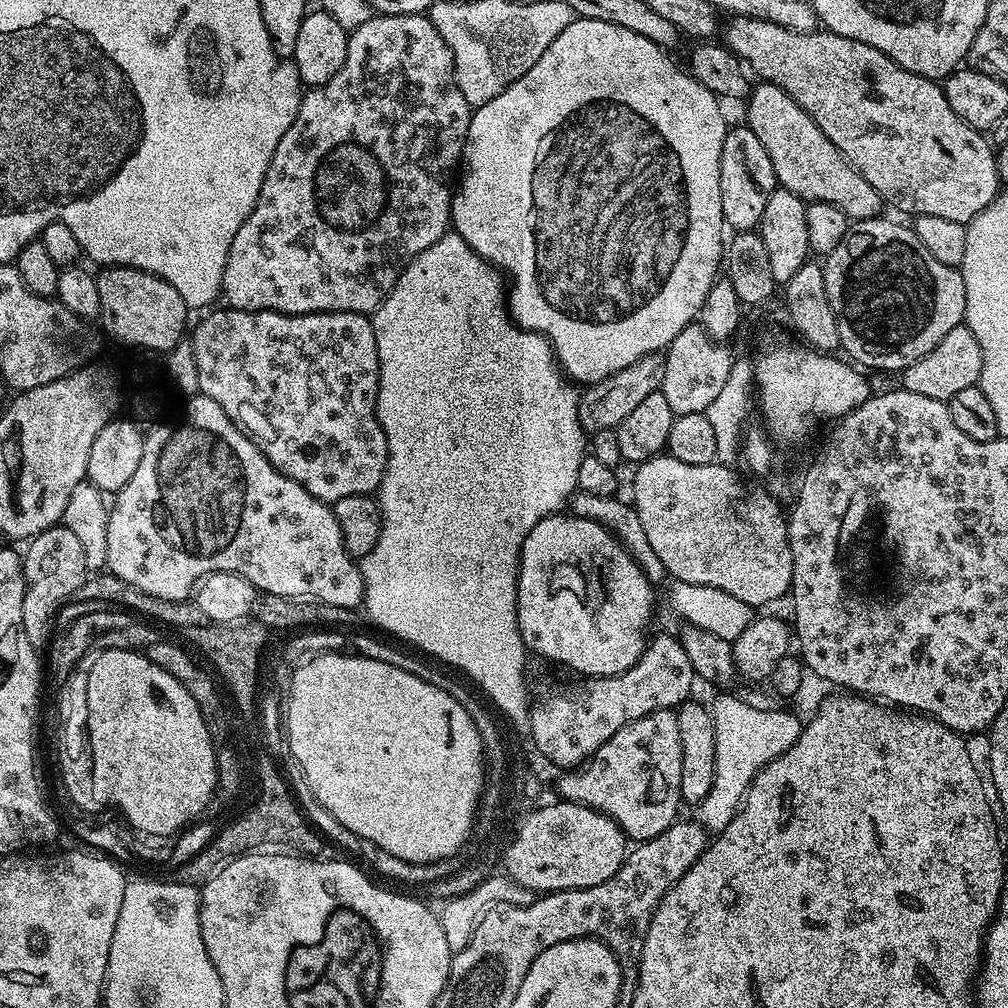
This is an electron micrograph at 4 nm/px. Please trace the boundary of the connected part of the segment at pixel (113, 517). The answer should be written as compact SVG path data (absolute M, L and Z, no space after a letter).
M197 394L187 397L183 403L180 413L173 420L158 425L152 433L149 431L145 435L142 462L138 462L138 470L134 470L134 478L130 478L130 482L126 482L122 491L115 493L114 503L108 514L108 529L106 530L107 571L113 576L122 578L122 582L126 582L154 598L166 598L167 600L189 599L193 595L196 585L211 572L236 572L247 578L261 593L269 596L287 598L312 594L322 602L329 603L330 606L346 607L349 610L359 609L364 602L364 583L360 566L353 557L349 556L346 546L342 542L342 530L334 518L331 507L310 495L301 484L278 471L262 454L262 450L258 450L258 446L254 446L251 438L228 417L226 410L222 410L222 406L218 406L218 402L214 402L214 398Z

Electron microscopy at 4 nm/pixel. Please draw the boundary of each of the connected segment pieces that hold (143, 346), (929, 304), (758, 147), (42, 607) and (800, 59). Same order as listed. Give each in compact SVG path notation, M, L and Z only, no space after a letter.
M108 266L95 277L98 296L100 298L99 322L104 323L104 328L120 344L125 344L128 348L143 350L146 352L168 353L174 346L178 346L185 339L189 331L188 315L190 309L186 302L182 302L182 294L170 286L161 276L150 274L146 270L137 268L117 268Z
M884 219L855 221L842 242L823 257L822 267L826 278L826 298L830 298L830 306L834 306L843 355L861 369L877 368L880 372L900 374L930 354L930 350L934 350L950 330L964 323L966 286L960 269L938 262L938 258L918 242L909 225L907 228L904 224Z
M746 126L729 127L722 142L720 159L720 189L725 225L732 232L750 232L759 229L762 210L766 210L766 202L770 202L770 194L777 186L770 154L766 154L766 146L758 142L758 134L754 134L754 130Z
M57 526L47 528L42 534L31 537L23 549L22 559L24 562L24 597L22 598L22 626L26 630L26 638L30 646L37 650L47 649L53 635L52 619L60 612L60 607L67 602L71 596L75 597L84 585L84 581L90 575L90 569L86 562L86 554L82 554L82 545L78 542L78 537L69 528Z
M732 16L729 21L723 25L722 40L732 55L749 69L752 67L761 81L786 90L887 203L889 200L894 207L912 212L913 217L934 214L934 218L950 218L950 222L967 226L1001 191L998 156L989 137L950 110L950 102L946 102L944 89L937 81L898 66L866 42L842 38L827 30L799 32L749 16Z

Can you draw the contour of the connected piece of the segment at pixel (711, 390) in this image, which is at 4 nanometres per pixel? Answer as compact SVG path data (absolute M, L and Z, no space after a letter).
M693 322L684 327L670 343L663 353L666 374L662 378L660 392L666 394L666 402L674 415L704 413L714 402L714 397L722 391L730 375L733 353L727 352L721 341L715 340L698 322Z

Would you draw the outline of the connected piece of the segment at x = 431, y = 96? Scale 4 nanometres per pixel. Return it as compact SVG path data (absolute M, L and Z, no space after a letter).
M374 14L366 22L362 22L362 26L351 29L346 62L340 67L338 74L334 74L334 78L324 84L309 87L301 95L298 114L290 130L282 134L282 142L278 142L274 158L270 158L258 202L246 222L242 222L242 230L234 234L234 242L226 258L222 289L227 307L247 312L284 312L288 316L301 316L311 312L375 312L390 294L390 290L394 290L404 265L422 254L422 250L434 246L434 242L438 242L438 238L442 238L445 232L449 231L454 177L462 164L464 139L468 137L472 114L473 109L469 108L466 98L462 98L462 90L458 90L456 67L452 61L450 46L442 42L442 34L434 30L434 22L429 20L427 15Z

